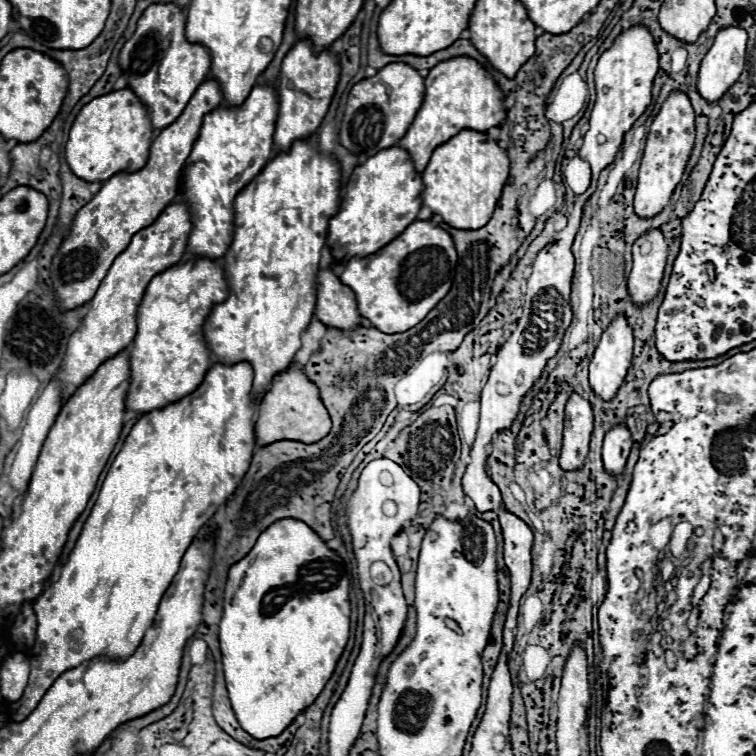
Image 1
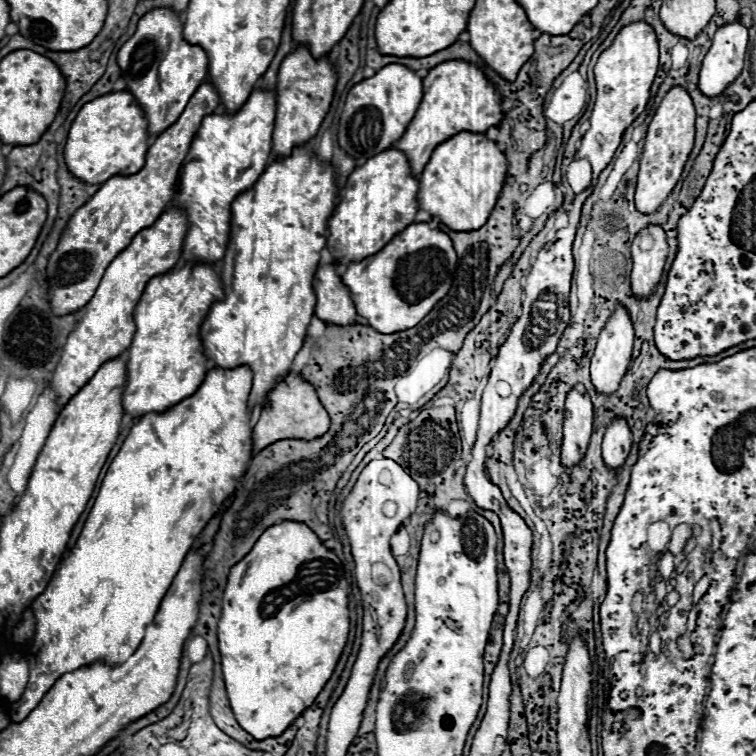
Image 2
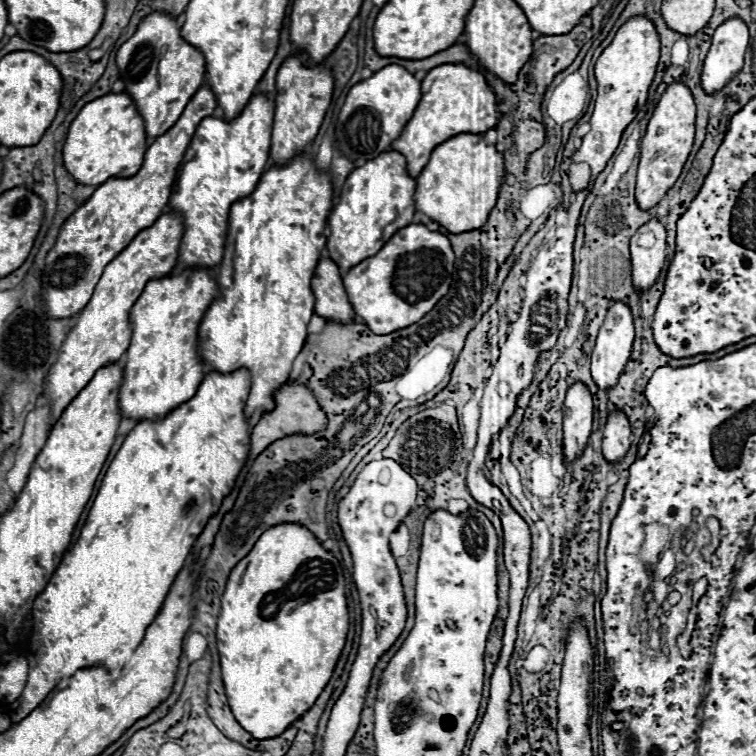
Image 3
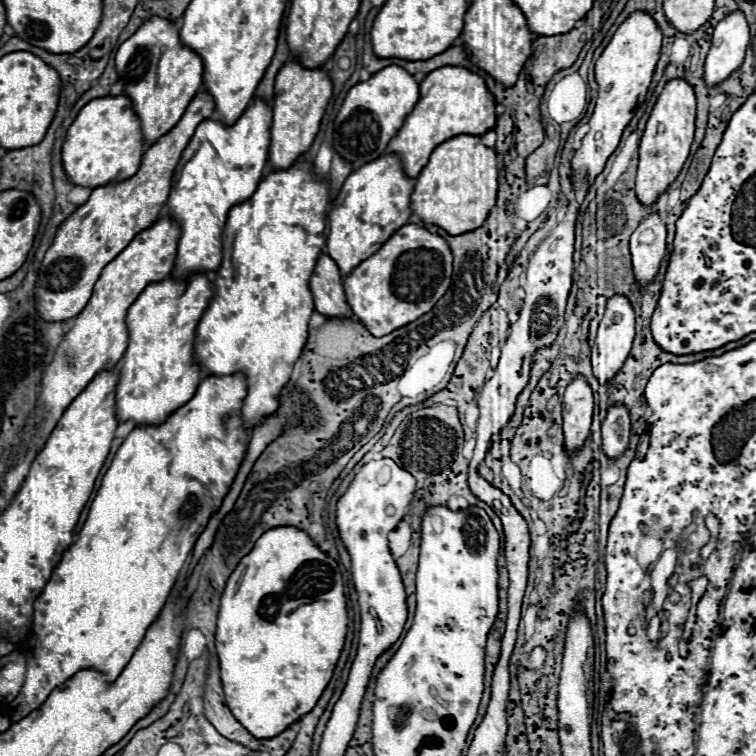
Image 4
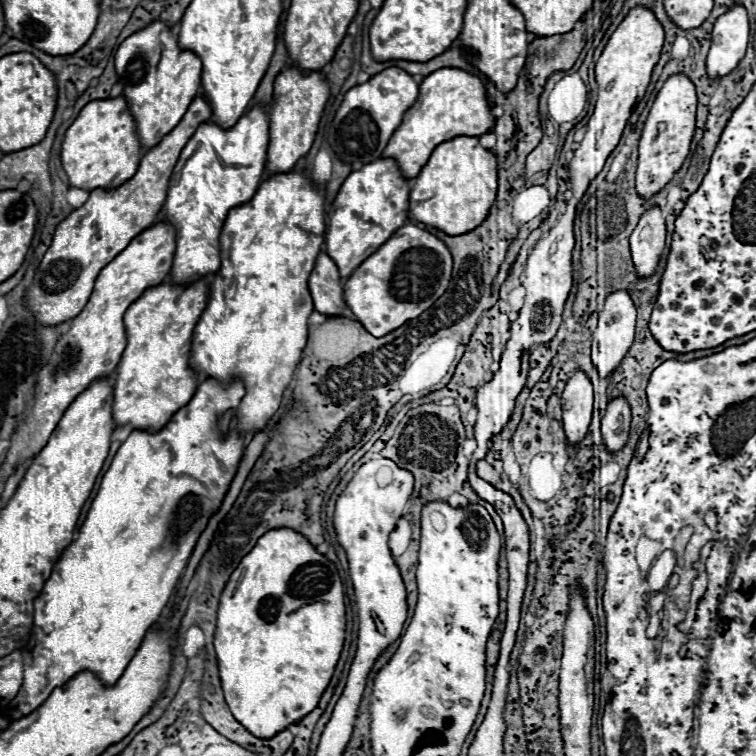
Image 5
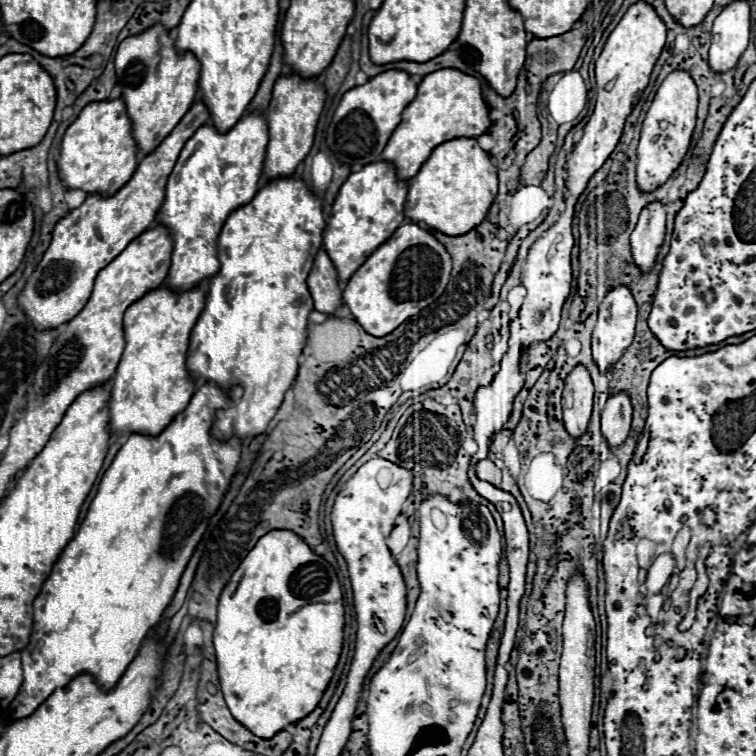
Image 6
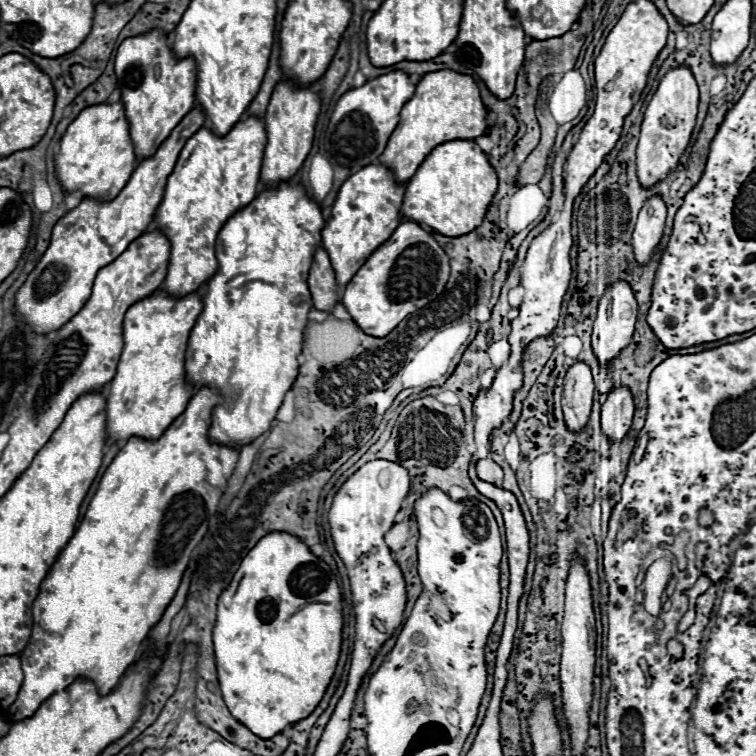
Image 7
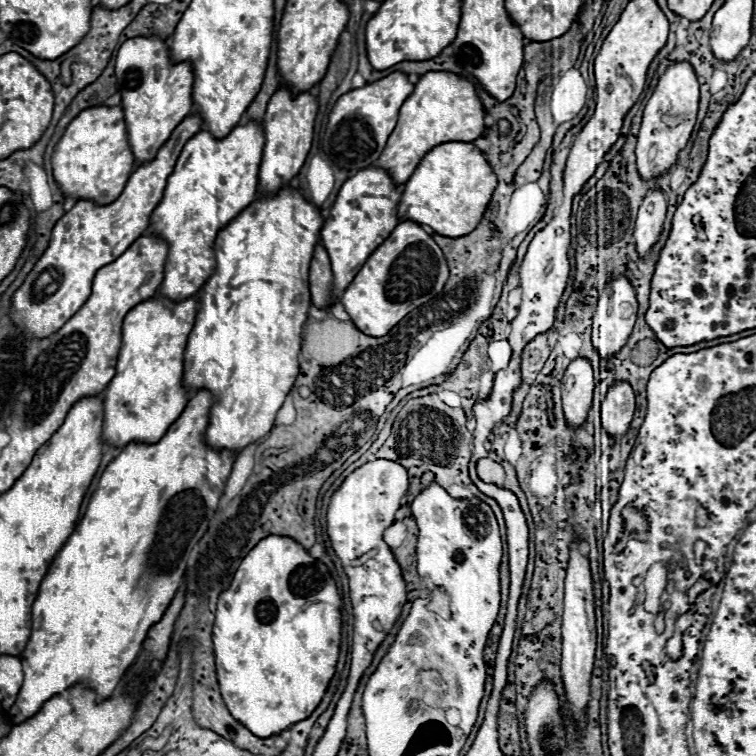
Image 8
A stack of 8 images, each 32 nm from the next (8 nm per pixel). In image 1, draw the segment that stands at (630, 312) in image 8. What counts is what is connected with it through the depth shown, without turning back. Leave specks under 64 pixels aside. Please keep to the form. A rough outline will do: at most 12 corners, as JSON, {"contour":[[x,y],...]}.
{"contour":[[616,316],[590,362],[590,386],[614,398],[632,364],[632,328]]}

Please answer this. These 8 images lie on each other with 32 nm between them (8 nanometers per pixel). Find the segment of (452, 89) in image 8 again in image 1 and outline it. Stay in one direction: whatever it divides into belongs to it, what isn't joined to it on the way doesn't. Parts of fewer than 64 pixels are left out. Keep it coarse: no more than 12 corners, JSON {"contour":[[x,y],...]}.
{"contour":[[474,58],[438,62],[398,140],[422,172],[462,130],[506,118],[504,94]]}

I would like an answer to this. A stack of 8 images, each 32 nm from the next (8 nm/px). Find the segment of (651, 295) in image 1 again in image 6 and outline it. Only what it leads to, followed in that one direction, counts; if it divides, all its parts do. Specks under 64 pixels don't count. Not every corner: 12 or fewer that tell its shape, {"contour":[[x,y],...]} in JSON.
{"contour":[[652,202],[630,236],[632,256],[650,272],[664,244],[666,214]]}

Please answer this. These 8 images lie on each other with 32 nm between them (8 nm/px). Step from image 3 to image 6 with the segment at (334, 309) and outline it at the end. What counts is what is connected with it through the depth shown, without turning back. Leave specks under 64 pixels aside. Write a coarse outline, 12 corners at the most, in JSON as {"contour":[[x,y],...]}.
{"contour":[[324,250],[308,276],[314,310],[342,306],[338,272]]}

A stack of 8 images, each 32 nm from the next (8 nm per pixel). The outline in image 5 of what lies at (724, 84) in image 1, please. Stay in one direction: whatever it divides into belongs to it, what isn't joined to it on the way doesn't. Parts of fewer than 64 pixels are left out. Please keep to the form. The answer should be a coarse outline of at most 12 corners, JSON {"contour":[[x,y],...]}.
{"contour":[[730,8],[714,22],[710,80],[738,66],[750,42],[748,16]]}

